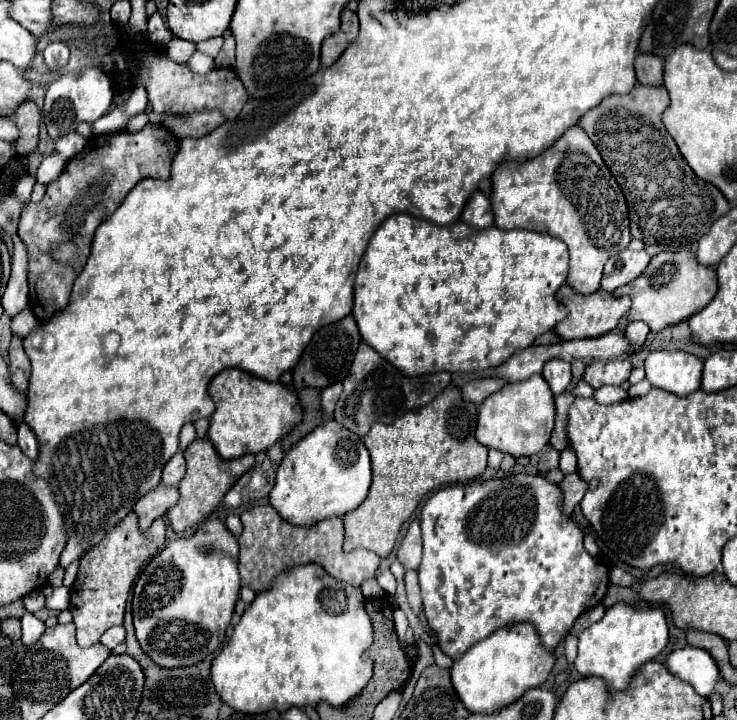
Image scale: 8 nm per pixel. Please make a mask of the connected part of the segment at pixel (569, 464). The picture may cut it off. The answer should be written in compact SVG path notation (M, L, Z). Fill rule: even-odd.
M564 448L564 450L562 450L560 468L562 468L564 474L572 474L572 472L576 470L576 454L574 454L570 448Z

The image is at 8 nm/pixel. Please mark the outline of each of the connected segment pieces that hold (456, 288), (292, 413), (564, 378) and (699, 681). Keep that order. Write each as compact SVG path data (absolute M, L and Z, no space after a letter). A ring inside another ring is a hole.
M392 214L380 224L380 228L376 230L366 248L366 254L362 256L354 284L356 300L351 314L356 318L362 340L372 348L376 348L380 356L384 356L406 376L420 376L432 372L482 372L500 366L504 360L508 360L508 356L516 354L522 348L528 348L540 334L552 330L560 320L564 320L568 310L564 308L564 304L556 300L556 292L564 284L566 276L568 276L568 248L560 238L554 238L550 234L540 234L532 230L500 230L496 226L472 230L472 226L464 224L462 220L448 226L436 226L428 220L410 214Z
M222 370L210 382L208 394L216 404L208 438L224 460L266 452L302 420L302 406L294 390L288 390L280 382L266 382L244 370Z
M548 360L548 364L544 364L542 376L554 394L562 394L572 378L570 364L564 360Z
M684 646L668 654L666 668L672 670L672 676L694 686L700 696L710 696L720 680L720 670L716 668L710 652L694 646Z

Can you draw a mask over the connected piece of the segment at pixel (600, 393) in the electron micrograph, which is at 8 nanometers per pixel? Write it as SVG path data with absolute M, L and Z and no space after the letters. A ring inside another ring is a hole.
M604 386L604 388L598 388L594 392L594 400L600 404L614 404L614 402L624 400L624 398L628 398L628 394L620 386Z

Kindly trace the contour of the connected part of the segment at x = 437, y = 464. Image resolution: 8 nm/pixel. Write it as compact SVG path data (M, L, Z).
M448 386L424 408L406 412L392 424L382 422L372 424L370 432L362 438L372 458L372 486L366 500L356 510L344 514L344 528L346 528L344 550L350 552L354 548L368 548L378 556L386 558L396 544L402 524L412 516L412 512L428 492L432 492L436 486L448 486L452 482L470 482L476 476L480 476L486 470L488 448L474 438L476 420L478 420L476 404L466 402L462 398L460 388Z

